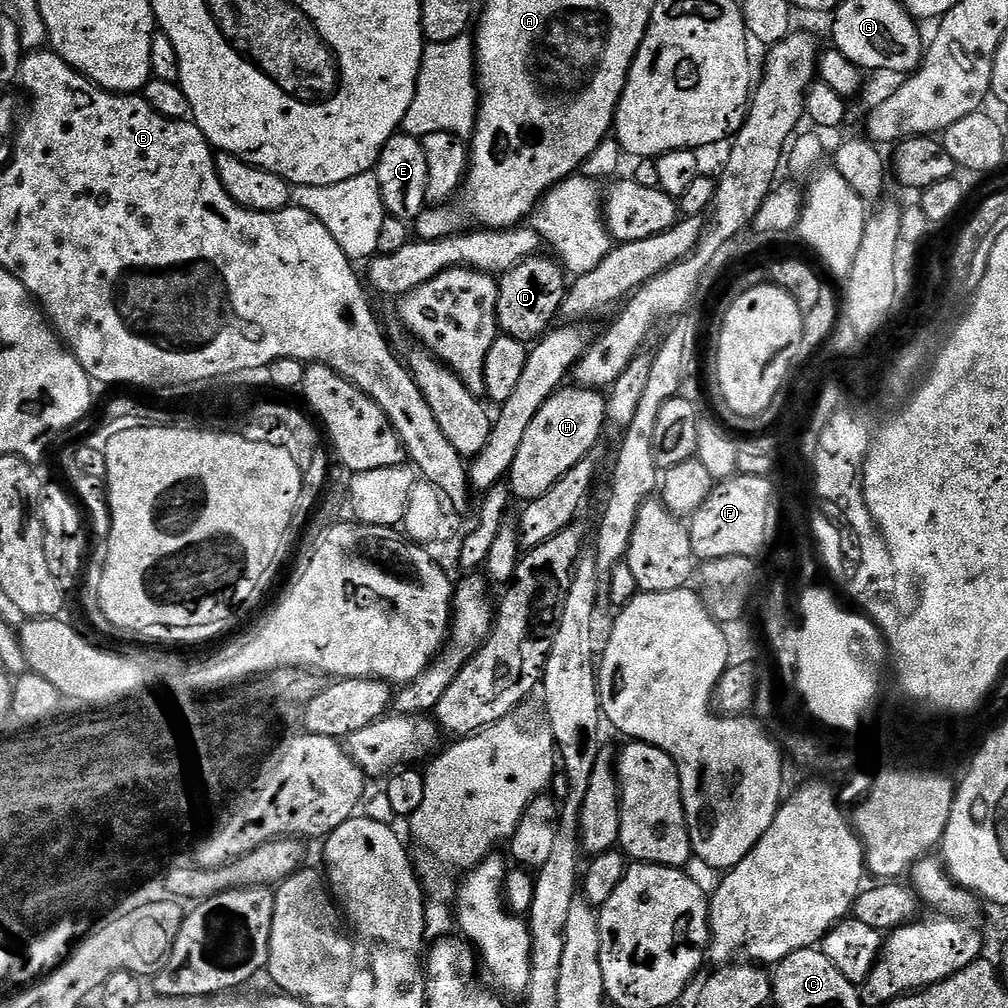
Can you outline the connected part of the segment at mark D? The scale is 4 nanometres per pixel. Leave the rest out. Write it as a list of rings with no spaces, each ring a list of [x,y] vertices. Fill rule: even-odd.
[[[544,255],[527,256],[499,277],[496,323],[503,335],[532,342],[545,335],[553,327],[552,319],[560,316],[566,291],[566,273],[551,255]]]

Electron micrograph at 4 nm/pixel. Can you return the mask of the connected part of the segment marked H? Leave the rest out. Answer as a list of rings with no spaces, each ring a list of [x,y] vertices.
[[[561,387],[534,414],[534,422],[530,422],[530,430],[526,430],[526,438],[522,438],[522,446],[514,454],[506,480],[517,501],[527,502],[546,494],[566,470],[578,466],[601,443],[600,431],[606,428],[608,415],[605,397],[595,388],[568,387]]]

